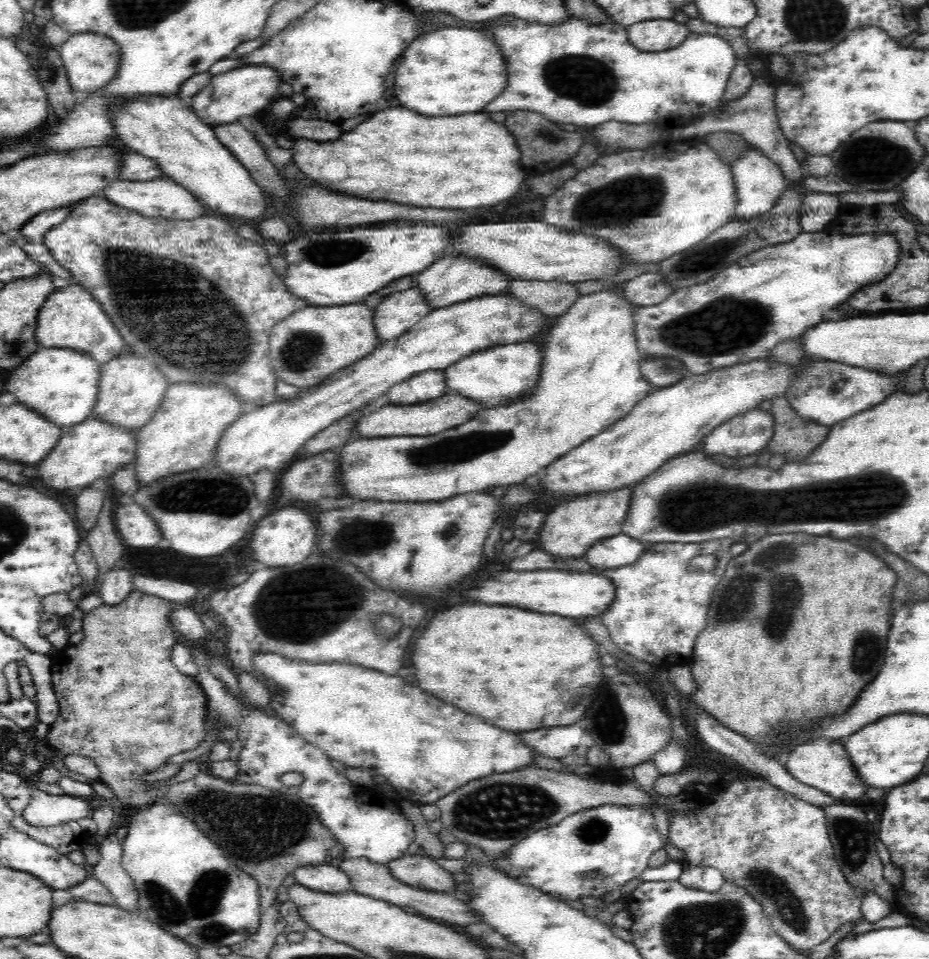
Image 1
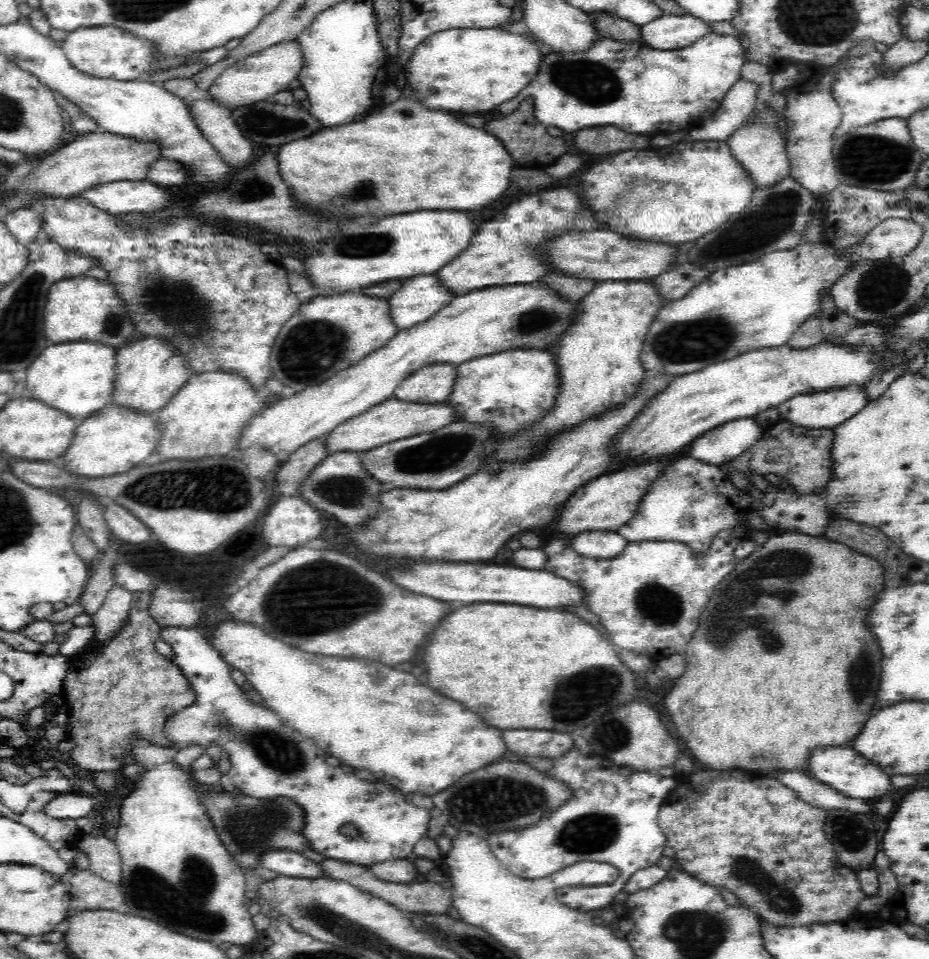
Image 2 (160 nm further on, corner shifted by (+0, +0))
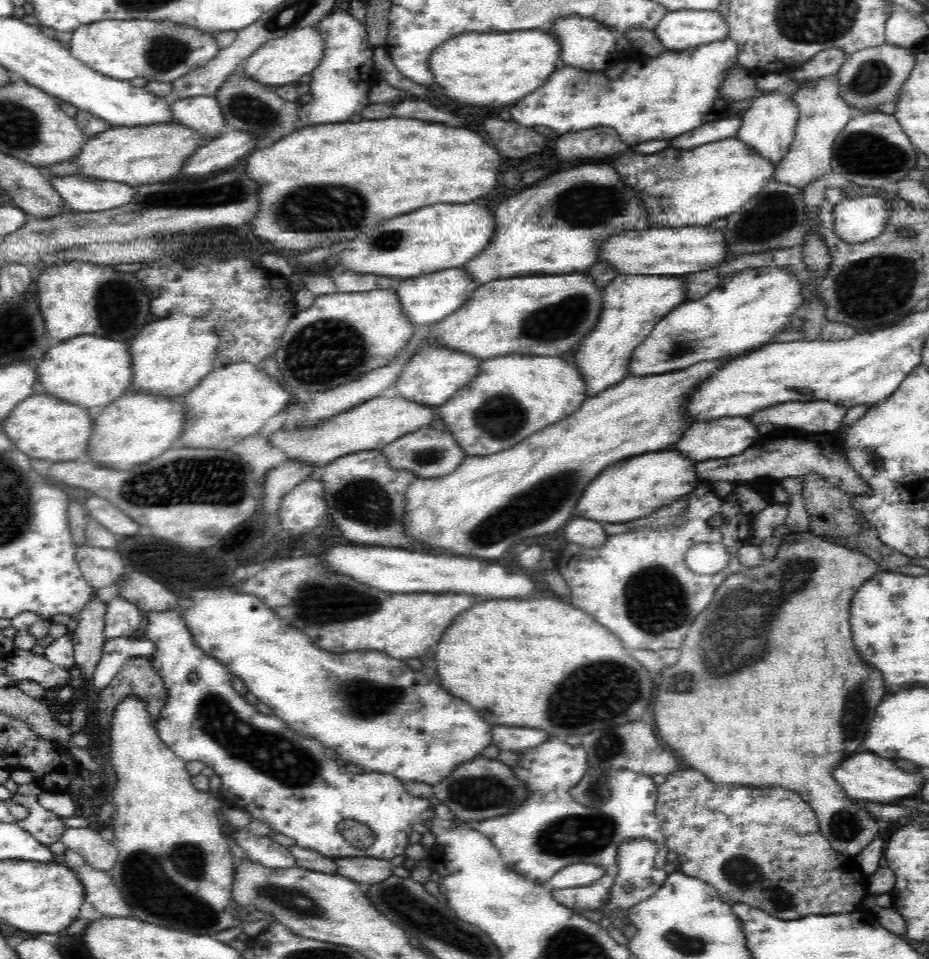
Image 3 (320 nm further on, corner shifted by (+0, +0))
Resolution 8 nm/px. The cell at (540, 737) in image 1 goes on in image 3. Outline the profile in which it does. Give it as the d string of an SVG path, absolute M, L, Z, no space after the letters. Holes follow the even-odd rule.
M494 726L494 734L490 734L491 745L499 750L520 752L537 748L548 740L548 734L534 728L512 728L512 726Z

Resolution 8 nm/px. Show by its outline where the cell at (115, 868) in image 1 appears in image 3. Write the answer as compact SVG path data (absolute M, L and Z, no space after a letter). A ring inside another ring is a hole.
M88 827L66 828L59 841L84 856L85 862L106 871L112 868L116 862L117 850L112 842L100 837L100 831L94 831Z

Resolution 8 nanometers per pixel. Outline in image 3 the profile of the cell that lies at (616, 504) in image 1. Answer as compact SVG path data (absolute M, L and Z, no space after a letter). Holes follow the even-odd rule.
M675 448L662 449L662 452L646 452L638 458L618 462L618 466L608 466L584 490L574 514L596 522L630 522L647 517L664 505L681 502L696 490L700 481L696 475L696 462L686 459L686 456L676 452Z

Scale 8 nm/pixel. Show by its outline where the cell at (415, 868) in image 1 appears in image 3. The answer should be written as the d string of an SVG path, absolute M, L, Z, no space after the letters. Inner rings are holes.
M370 857L332 858L332 861L336 863L336 874L362 886L382 882L392 875L390 861Z

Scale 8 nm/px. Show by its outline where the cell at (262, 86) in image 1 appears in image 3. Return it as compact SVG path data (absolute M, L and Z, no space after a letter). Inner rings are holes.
M313 24L297 28L280 38L266 42L241 64L239 71L247 74L251 80L259 82L259 84L274 88L292 84L300 76L310 74L319 65L324 53L326 53L324 38L321 38L321 34L315 30Z

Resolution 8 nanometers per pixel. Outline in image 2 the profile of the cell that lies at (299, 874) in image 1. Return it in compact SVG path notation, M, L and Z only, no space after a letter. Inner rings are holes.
M266 850L260 858L260 865L272 870L272 872L277 872L279 875L293 876L294 878L320 878L320 876L324 876L324 871L320 871L322 867L294 850Z

